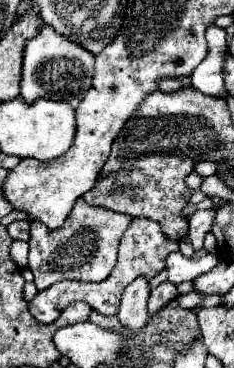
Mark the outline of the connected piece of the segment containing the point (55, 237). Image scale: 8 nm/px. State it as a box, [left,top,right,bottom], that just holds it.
[28,199,134,291]

